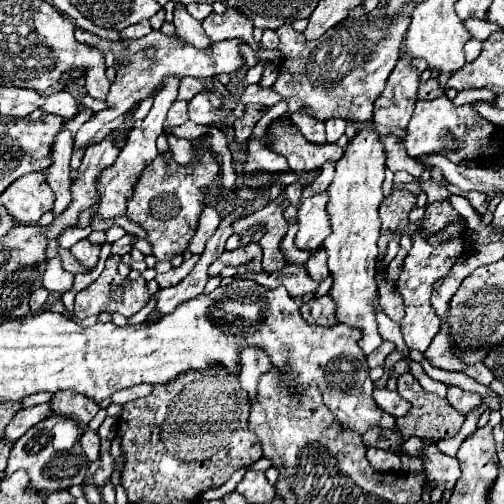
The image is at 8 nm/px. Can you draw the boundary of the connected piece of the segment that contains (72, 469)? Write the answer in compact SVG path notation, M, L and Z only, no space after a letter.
M53 415L53 417L39 421L19 441L15 441L11 455L9 455L9 461L7 461L5 475L11 475L19 469L25 469L29 475L31 489L47 491L47 493L67 489L71 485L81 485L85 475L87 475L87 467L89 467L89 461L79 447L81 433L83 431L77 425L77 421L71 421L67 417Z

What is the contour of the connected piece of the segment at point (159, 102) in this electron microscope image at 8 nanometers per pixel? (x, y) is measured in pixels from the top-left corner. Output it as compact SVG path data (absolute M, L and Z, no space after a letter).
M165 77L163 79L163 87L159 87L159 93L155 95L155 101L153 101L153 107L151 107L149 115L143 119L143 123L139 123L139 127L135 127L129 133L129 137L127 137L127 141L125 141L125 145L123 145L123 149L121 149L115 165L111 165L111 169L103 171L103 175L95 183L95 189L99 189L99 199L95 201L95 205L97 205L95 215L97 217L101 217L101 219L113 219L117 215L125 215L125 201L131 197L131 189L137 183L137 177L141 175L143 165L147 165L149 161L153 161L153 157L157 155L155 139L163 133L165 115L167 115L171 103L177 99L179 83L181 83L181 79L175 81L175 77Z

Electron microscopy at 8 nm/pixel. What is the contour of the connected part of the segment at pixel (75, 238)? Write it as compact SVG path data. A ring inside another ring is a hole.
M91 226L86 228L67 228L58 238L59 246L63 249L70 249L75 243L88 237L92 232Z

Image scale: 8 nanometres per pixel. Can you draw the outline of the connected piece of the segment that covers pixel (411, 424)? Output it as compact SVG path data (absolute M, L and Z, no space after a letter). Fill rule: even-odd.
M409 371L397 379L397 393L403 399L407 399L413 405L413 409L405 417L397 419L397 435L395 435L395 431L385 431L385 437L387 437L387 443L391 449L395 449L395 445L399 443L399 437L407 439L411 435L417 435L417 437L441 441L441 439L451 439L459 433L459 429L465 421L465 415L461 415L457 409L451 409L451 403L447 399L441 399L433 393L427 393Z

